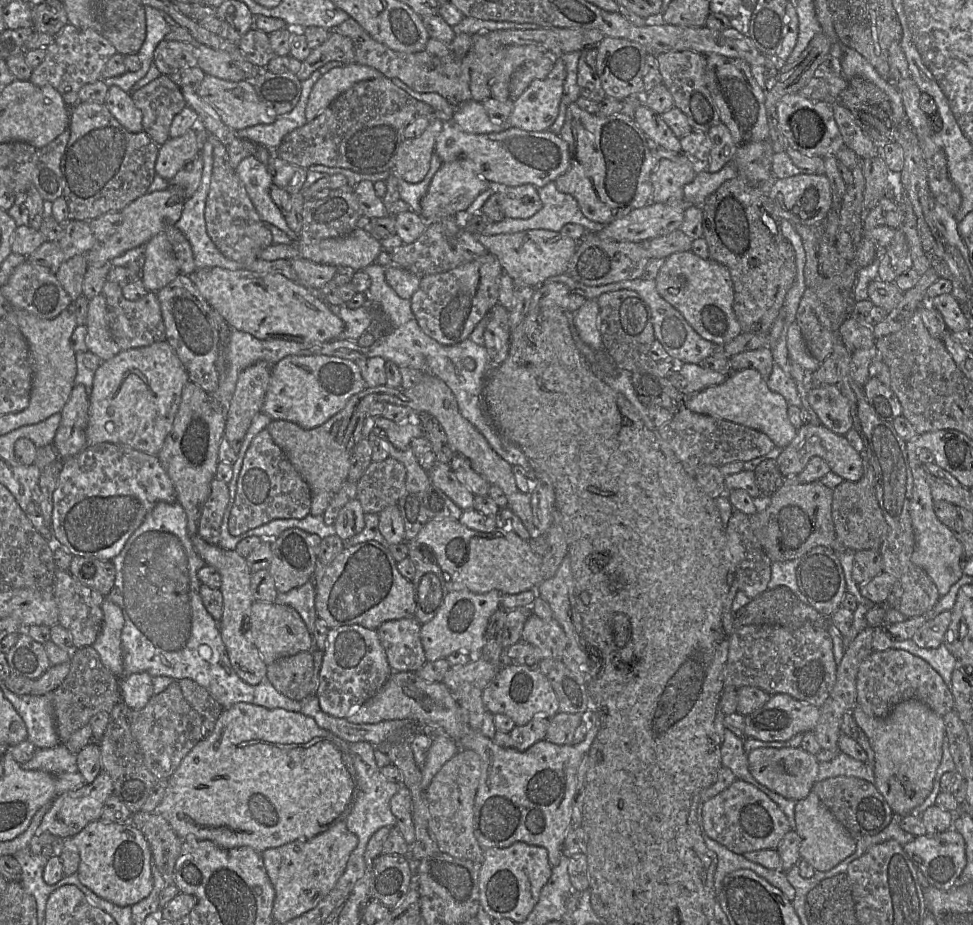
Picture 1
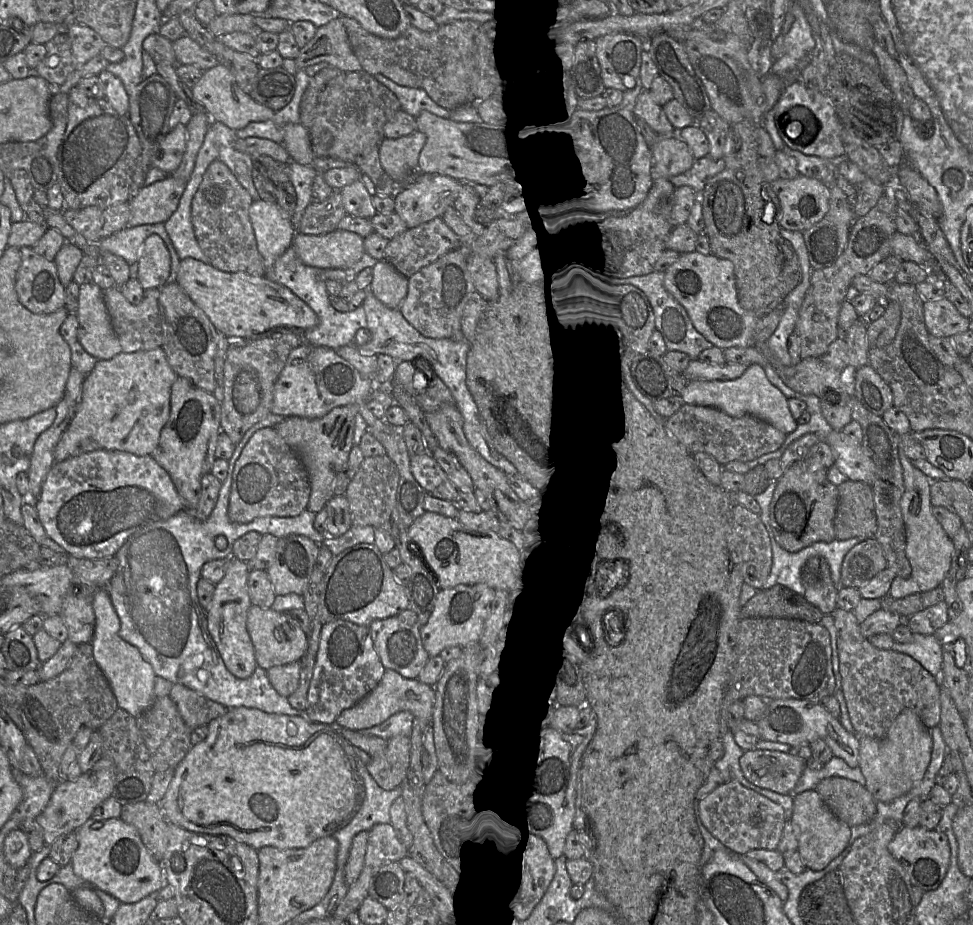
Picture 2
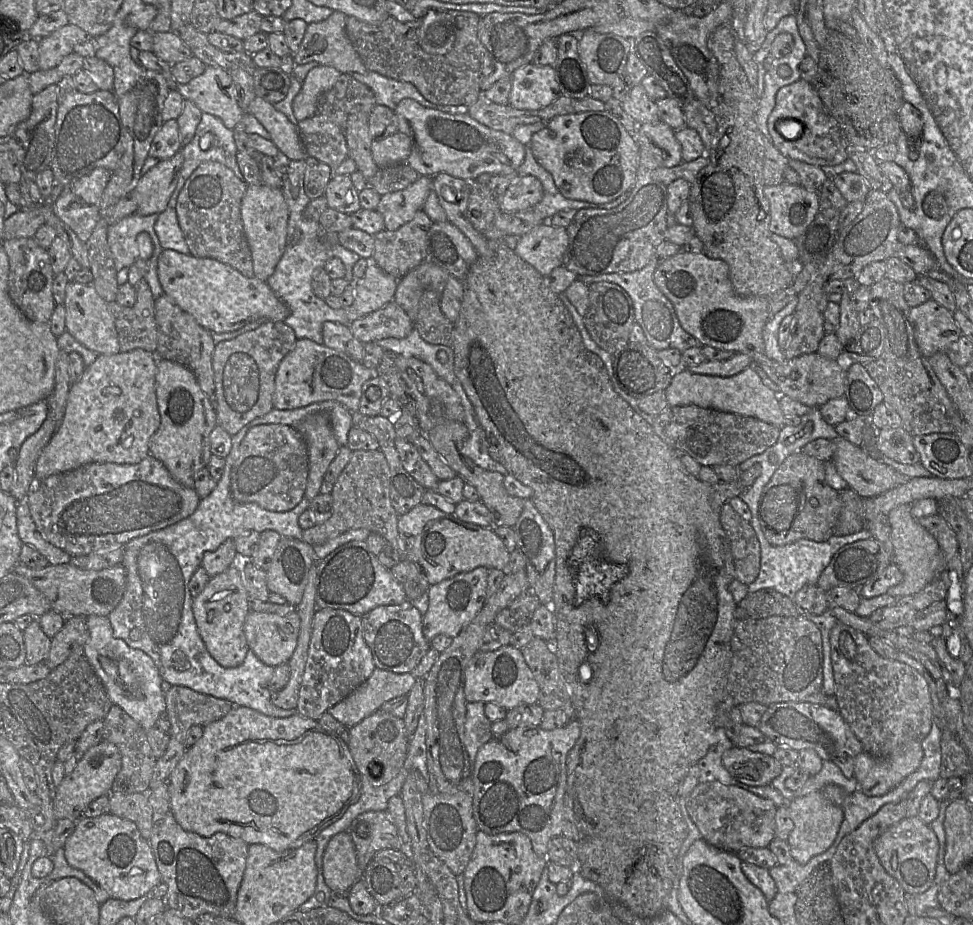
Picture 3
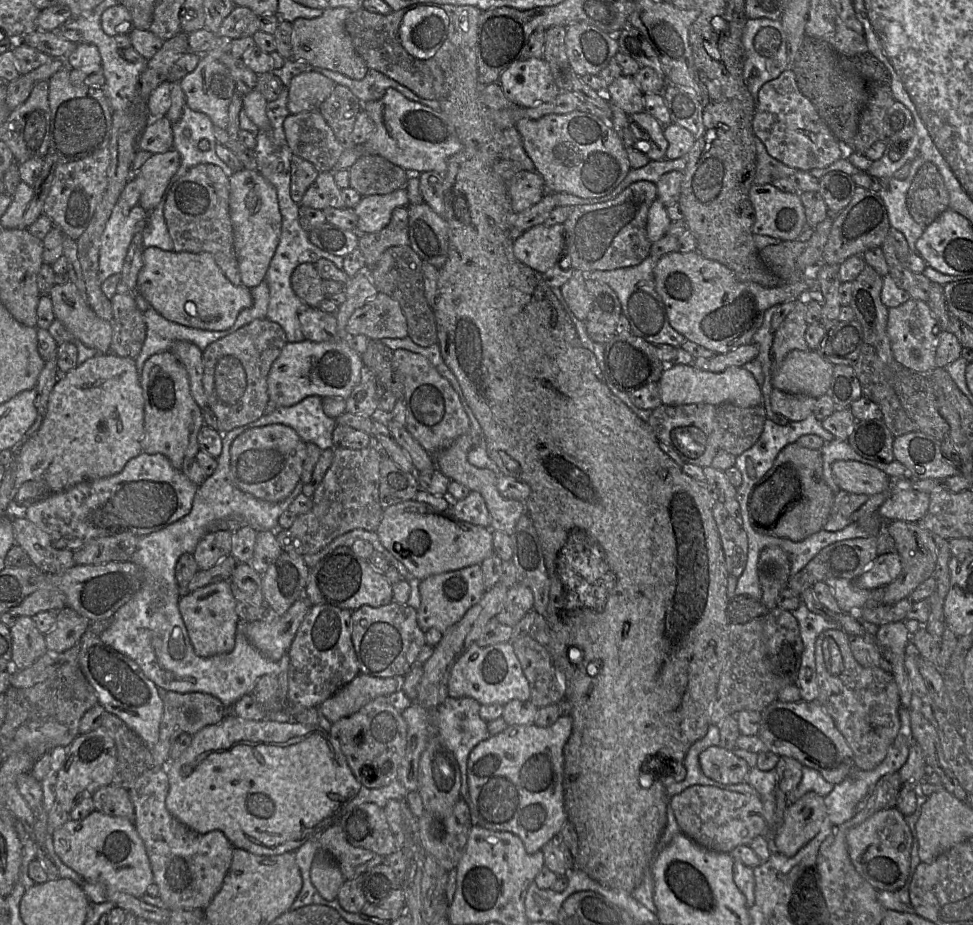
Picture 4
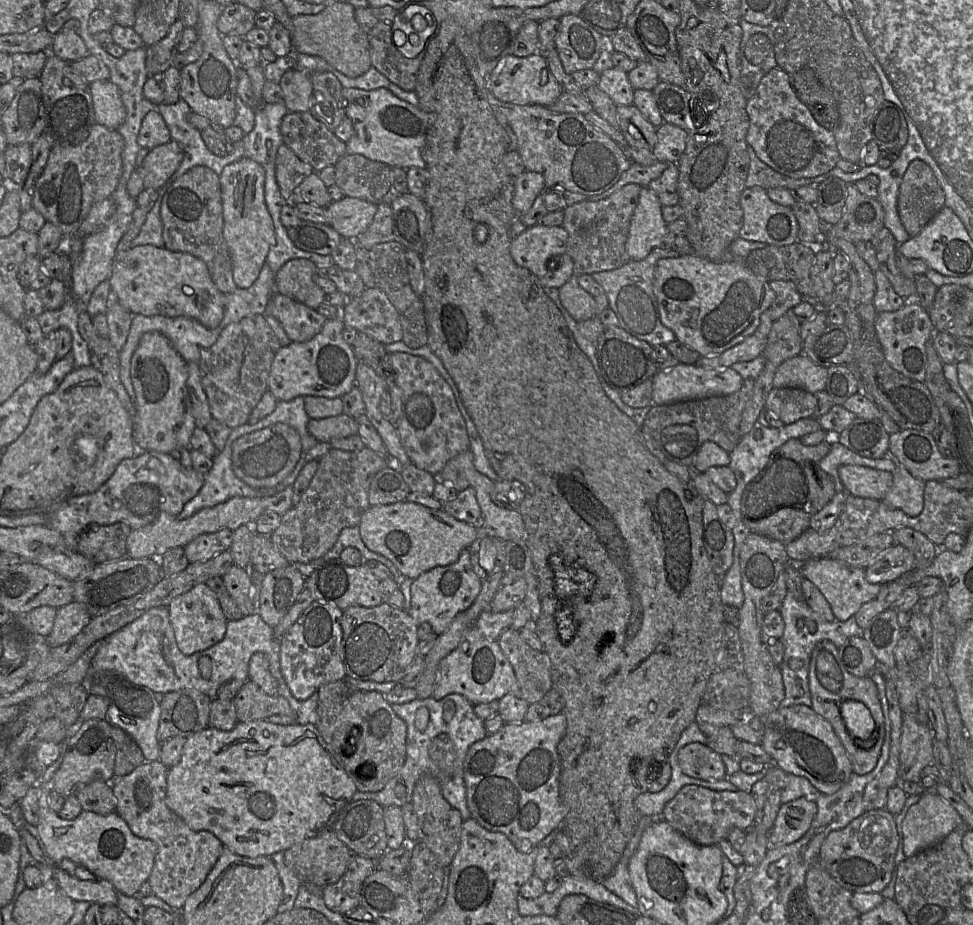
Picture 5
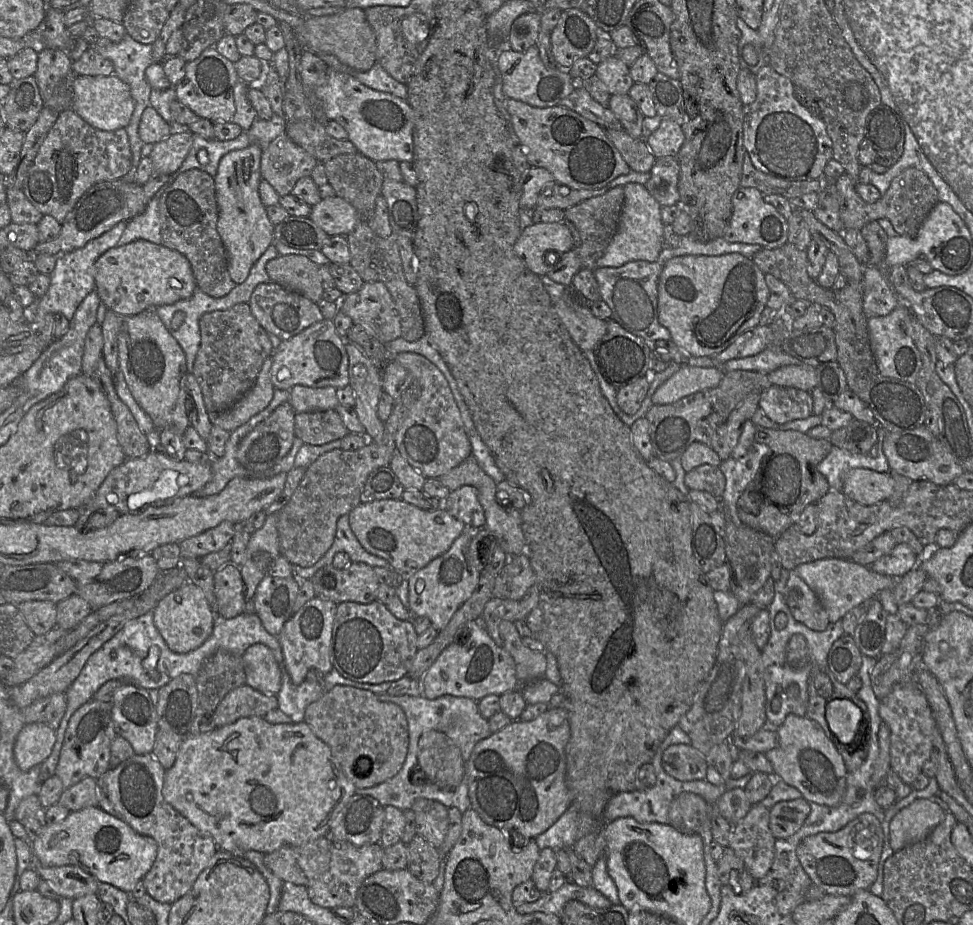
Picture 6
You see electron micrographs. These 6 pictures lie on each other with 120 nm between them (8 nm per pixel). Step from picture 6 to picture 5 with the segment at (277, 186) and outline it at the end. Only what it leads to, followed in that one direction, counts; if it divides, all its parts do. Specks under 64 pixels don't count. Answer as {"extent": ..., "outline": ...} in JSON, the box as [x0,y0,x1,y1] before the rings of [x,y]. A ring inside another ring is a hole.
{"extent":[275,144,313,201],"outline":[[[286,144],[278,148],[275,157],[275,177],[285,201],[291,200],[295,188],[313,172],[313,167],[300,159]]]}

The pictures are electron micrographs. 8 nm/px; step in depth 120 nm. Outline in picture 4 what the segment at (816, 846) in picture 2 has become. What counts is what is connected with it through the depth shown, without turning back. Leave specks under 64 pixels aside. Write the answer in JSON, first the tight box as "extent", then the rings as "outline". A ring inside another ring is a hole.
{"extent":[773,792,827,857],"outline":[[[808,792],[797,802],[788,805],[782,822],[776,827],[775,834],[773,835],[775,851],[787,857],[794,856],[817,835],[826,815],[827,809],[824,797],[815,792]]]}

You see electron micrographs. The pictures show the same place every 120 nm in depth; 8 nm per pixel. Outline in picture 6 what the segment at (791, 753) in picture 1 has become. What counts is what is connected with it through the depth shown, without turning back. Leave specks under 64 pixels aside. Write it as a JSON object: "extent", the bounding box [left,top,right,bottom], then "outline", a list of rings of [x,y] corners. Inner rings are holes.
{"extent":[661,744,708,781],"outline":[[[675,744],[663,752],[661,765],[674,779],[692,781],[706,778],[708,761],[706,755],[691,744]]]}

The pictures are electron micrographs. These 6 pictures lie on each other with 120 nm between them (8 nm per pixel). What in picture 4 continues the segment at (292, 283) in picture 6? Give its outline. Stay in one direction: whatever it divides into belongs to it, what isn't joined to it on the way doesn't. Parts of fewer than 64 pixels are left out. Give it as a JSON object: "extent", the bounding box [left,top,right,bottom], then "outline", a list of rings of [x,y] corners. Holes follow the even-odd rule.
{"extent":[291,263,327,308],"outline":[[[314,263],[298,265],[291,275],[291,286],[294,293],[311,308],[318,308],[321,301],[327,298],[323,279]]]}

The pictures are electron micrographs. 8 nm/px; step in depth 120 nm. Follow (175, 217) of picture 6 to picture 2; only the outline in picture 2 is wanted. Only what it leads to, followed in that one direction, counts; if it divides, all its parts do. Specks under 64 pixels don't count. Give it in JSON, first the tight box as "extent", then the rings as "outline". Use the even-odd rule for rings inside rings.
{"extent":[191,160,265,276],"outline":[[[214,160],[209,165],[192,200],[191,220],[197,242],[214,268],[225,272],[244,272],[252,276],[265,276],[263,258],[258,251],[249,216],[249,209],[253,201],[248,190],[239,183],[225,163]]]}

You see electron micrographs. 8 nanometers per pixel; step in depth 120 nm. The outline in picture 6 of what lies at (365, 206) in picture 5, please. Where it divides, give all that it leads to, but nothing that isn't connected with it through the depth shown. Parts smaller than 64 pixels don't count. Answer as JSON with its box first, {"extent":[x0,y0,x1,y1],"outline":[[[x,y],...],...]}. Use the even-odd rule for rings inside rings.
{"extent":[309,196,363,236],"outline":[[[338,196],[321,199],[312,206],[309,218],[329,236],[347,236],[363,219],[349,202]]]}

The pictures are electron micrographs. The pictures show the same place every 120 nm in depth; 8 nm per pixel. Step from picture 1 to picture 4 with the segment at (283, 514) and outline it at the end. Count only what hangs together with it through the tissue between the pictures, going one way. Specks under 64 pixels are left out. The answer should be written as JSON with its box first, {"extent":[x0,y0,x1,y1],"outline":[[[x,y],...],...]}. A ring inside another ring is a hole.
{"extent":[230,424,306,503],"outline":[[[283,424],[251,428],[240,434],[230,447],[230,480],[235,487],[258,499],[278,503],[294,491],[302,474],[306,443],[295,430]]]}

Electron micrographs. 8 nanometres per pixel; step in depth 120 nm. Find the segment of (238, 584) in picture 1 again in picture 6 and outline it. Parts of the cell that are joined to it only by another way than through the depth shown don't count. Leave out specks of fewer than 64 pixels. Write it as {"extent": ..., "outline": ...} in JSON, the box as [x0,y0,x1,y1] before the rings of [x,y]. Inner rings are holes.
{"extent":[153,581,215,654],"outline":[[[189,581],[163,597],[153,610],[154,624],[167,646],[180,654],[199,648],[210,637],[215,615],[202,590]]]}

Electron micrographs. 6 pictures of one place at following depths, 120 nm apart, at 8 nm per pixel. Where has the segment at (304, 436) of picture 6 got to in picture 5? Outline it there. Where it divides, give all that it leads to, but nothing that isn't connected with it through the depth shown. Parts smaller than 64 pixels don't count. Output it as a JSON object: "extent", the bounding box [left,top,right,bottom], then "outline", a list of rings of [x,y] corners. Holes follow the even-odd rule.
{"extent":[307,413,358,442],"outline":[[[342,413],[337,416],[310,419],[307,429],[319,442],[330,442],[358,433],[358,424],[352,416]]]}

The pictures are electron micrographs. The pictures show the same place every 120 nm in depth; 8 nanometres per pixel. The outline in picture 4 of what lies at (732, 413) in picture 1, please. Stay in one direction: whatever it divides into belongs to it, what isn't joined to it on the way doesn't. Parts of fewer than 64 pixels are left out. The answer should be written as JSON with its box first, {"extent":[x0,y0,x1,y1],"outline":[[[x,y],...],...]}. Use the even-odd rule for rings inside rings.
{"extent":[659,365,762,408],"outline":[[[675,365],[663,372],[659,382],[661,402],[666,406],[687,404],[732,404],[741,408],[762,406],[762,392],[753,375],[741,367],[730,367],[719,373],[699,370],[692,365]]]}

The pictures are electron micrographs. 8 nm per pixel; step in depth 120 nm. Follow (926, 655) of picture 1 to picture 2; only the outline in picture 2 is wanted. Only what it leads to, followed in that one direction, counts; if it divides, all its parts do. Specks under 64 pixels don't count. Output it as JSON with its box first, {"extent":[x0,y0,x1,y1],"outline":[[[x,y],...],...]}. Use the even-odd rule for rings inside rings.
{"extent":[893,634,943,684],"outline":[[[915,634],[910,643],[898,643],[894,641],[895,649],[893,651],[907,654],[919,662],[936,681],[943,684],[943,647],[933,635]]]}

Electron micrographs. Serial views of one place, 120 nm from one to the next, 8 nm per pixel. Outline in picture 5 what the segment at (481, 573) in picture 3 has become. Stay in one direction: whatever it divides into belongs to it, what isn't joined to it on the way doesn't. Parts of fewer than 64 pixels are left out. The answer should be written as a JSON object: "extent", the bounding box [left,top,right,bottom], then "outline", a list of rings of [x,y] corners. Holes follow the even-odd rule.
{"extent":[409,549,482,635],"outline":[[[469,549],[461,552],[458,560],[448,566],[435,567],[413,580],[409,614],[417,626],[427,622],[436,635],[444,633],[457,614],[467,610],[481,590],[482,580],[475,574],[470,561]]]}

